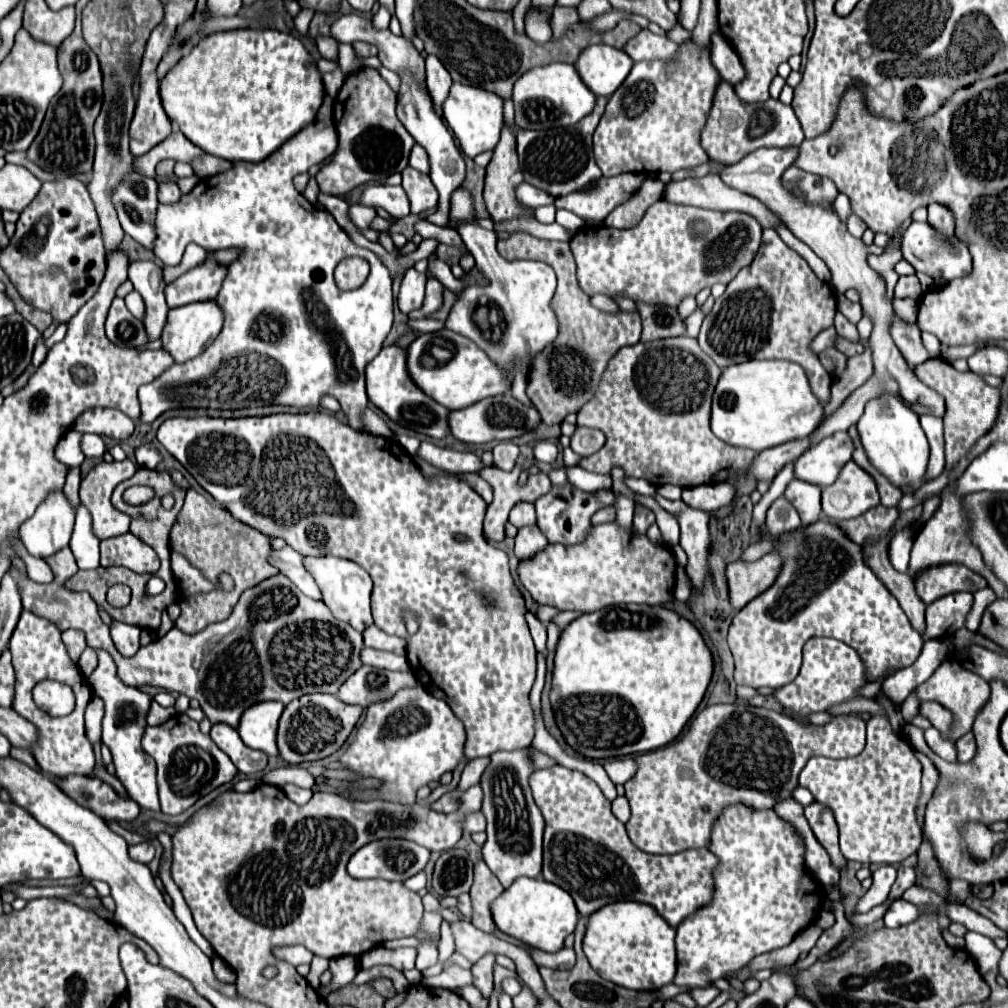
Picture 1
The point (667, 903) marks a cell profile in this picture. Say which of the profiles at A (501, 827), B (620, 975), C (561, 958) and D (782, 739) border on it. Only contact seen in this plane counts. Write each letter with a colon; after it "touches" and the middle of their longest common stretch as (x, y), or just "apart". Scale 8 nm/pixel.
A: touches (542, 816)
B: touches (637, 901)
C: apart
D: touches (654, 853)

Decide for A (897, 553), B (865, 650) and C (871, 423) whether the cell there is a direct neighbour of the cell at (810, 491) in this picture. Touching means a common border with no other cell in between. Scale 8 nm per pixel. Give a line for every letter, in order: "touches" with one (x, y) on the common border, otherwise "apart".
A: apart
B: touches (812, 523)
C: apart

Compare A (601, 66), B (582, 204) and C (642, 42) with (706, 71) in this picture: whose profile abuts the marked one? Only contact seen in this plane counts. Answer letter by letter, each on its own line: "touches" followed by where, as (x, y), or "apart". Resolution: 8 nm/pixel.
A: touches (623, 80)
B: touches (627, 172)
C: touches (660, 60)

